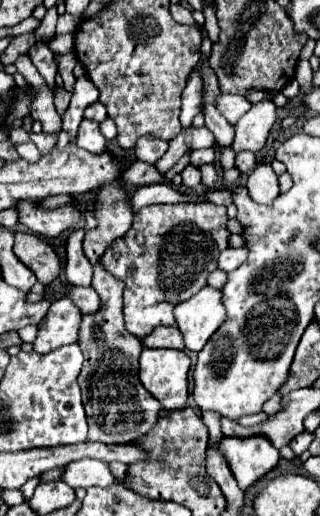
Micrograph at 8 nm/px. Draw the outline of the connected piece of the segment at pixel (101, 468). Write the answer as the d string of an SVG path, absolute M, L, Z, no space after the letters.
M80 459L80 461L74 461L66 467L62 481L66 481L72 489L78 489L78 487L88 489L92 485L108 487L116 479L110 473L108 463L102 463L102 461L96 461L96 459Z

